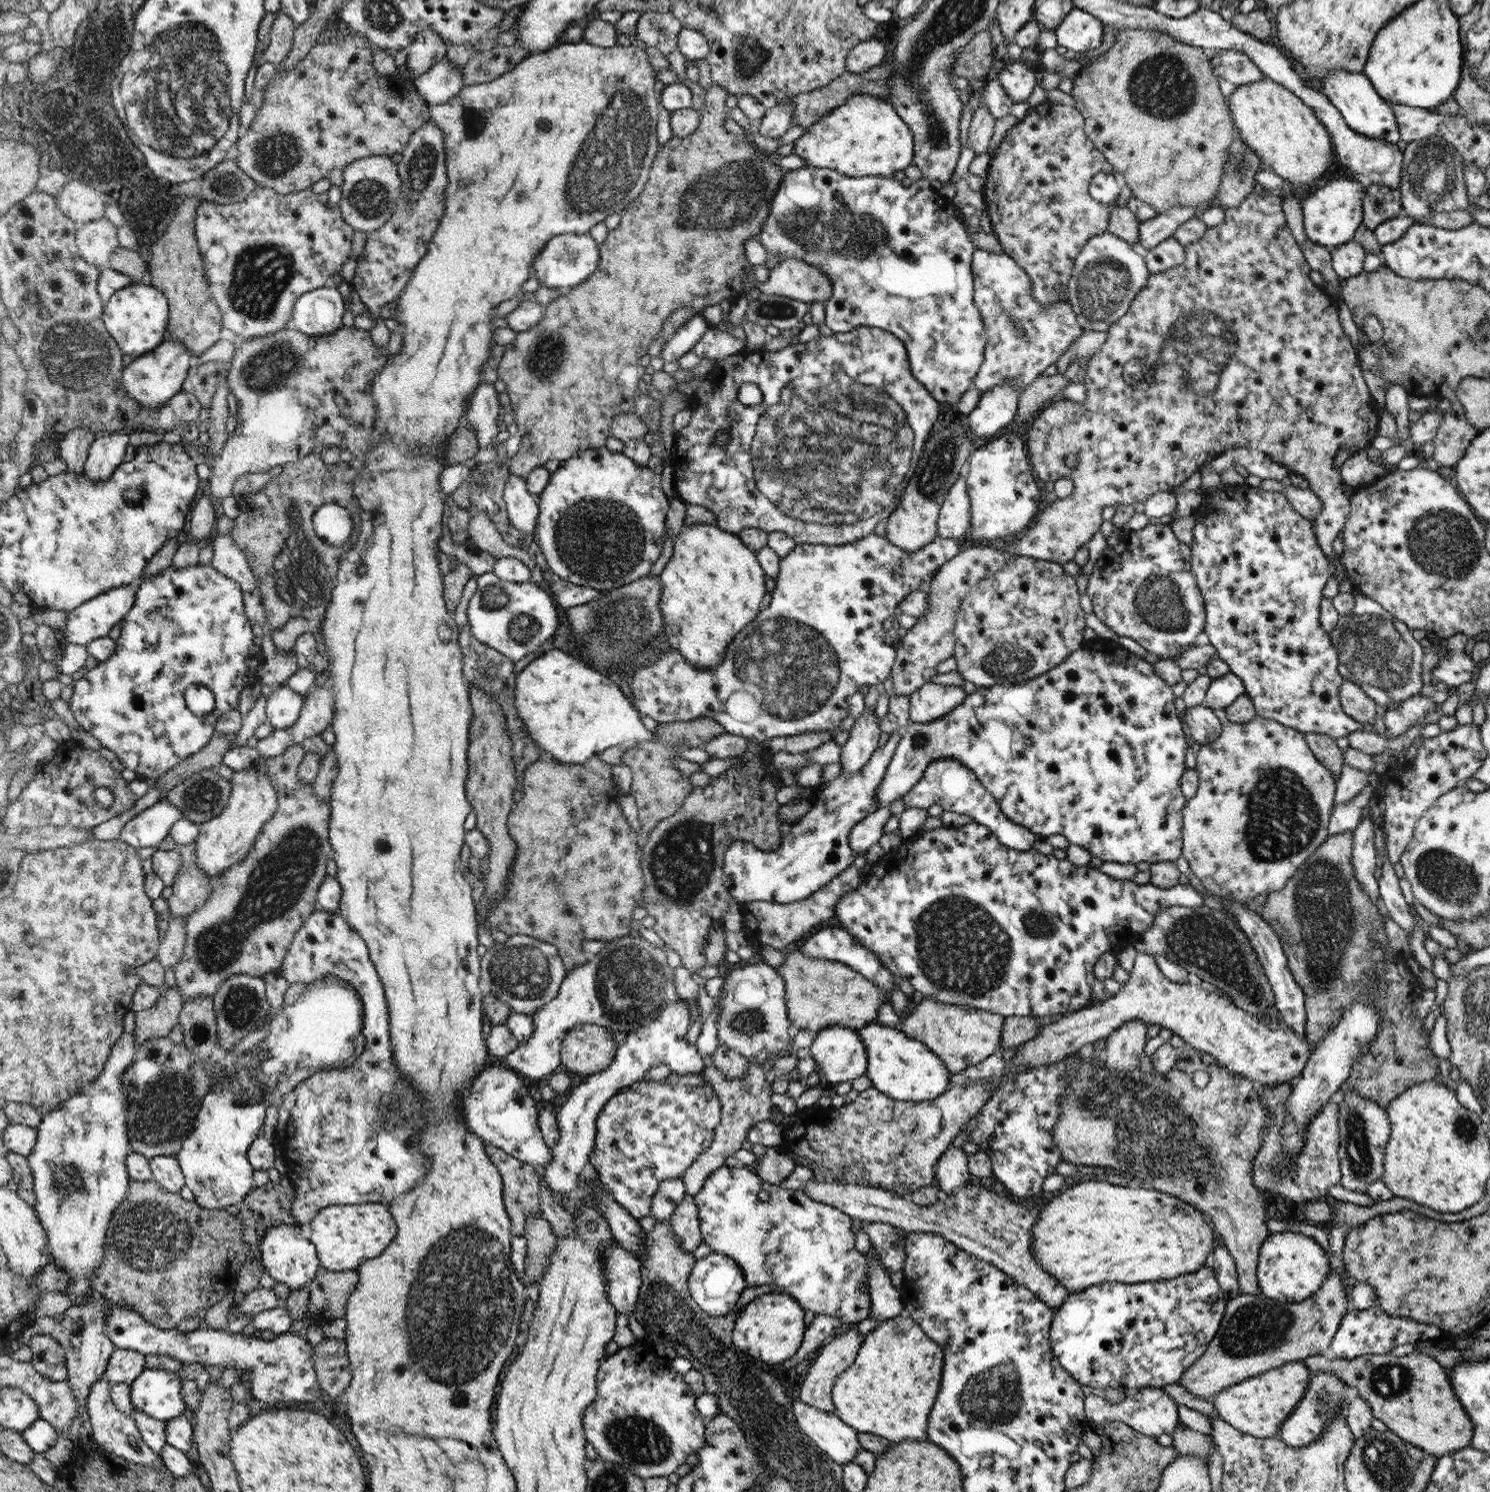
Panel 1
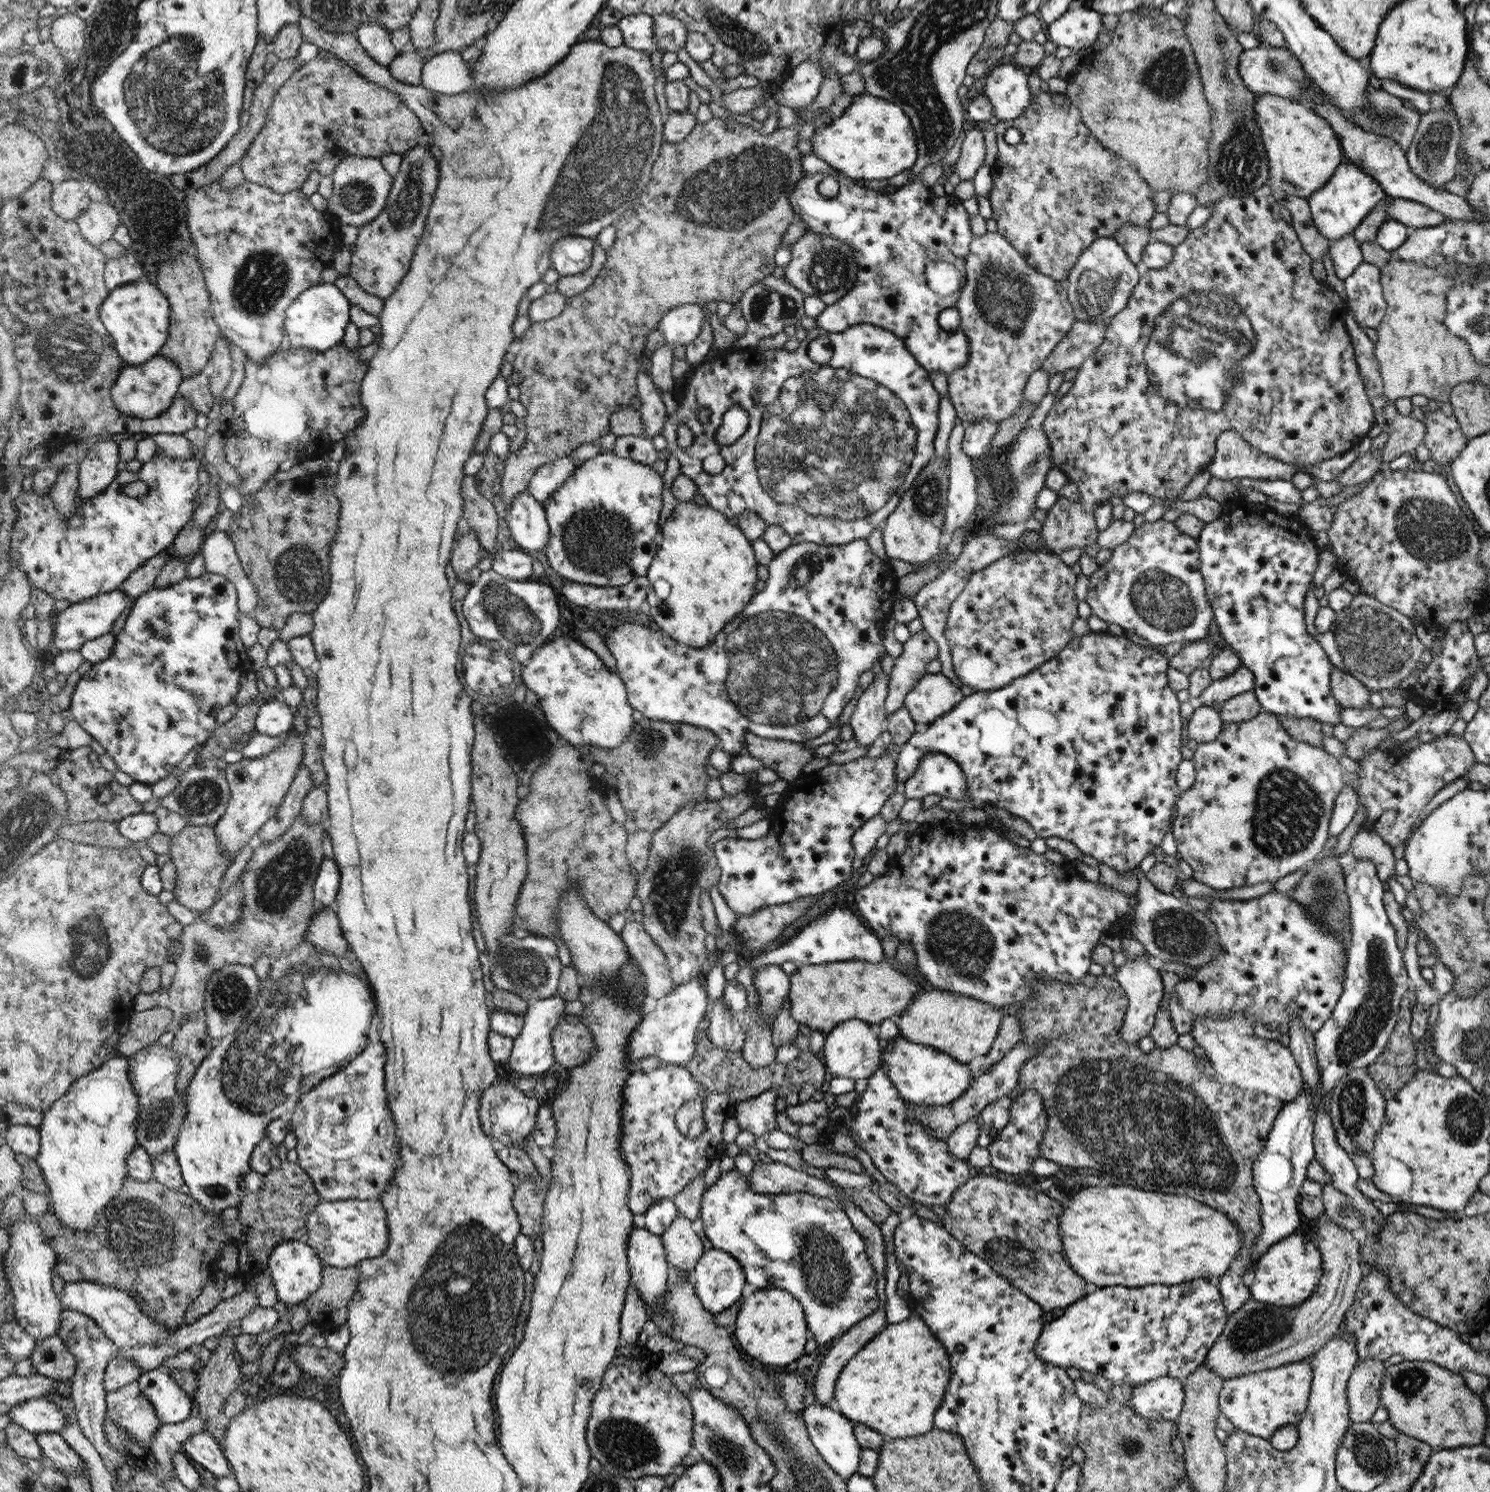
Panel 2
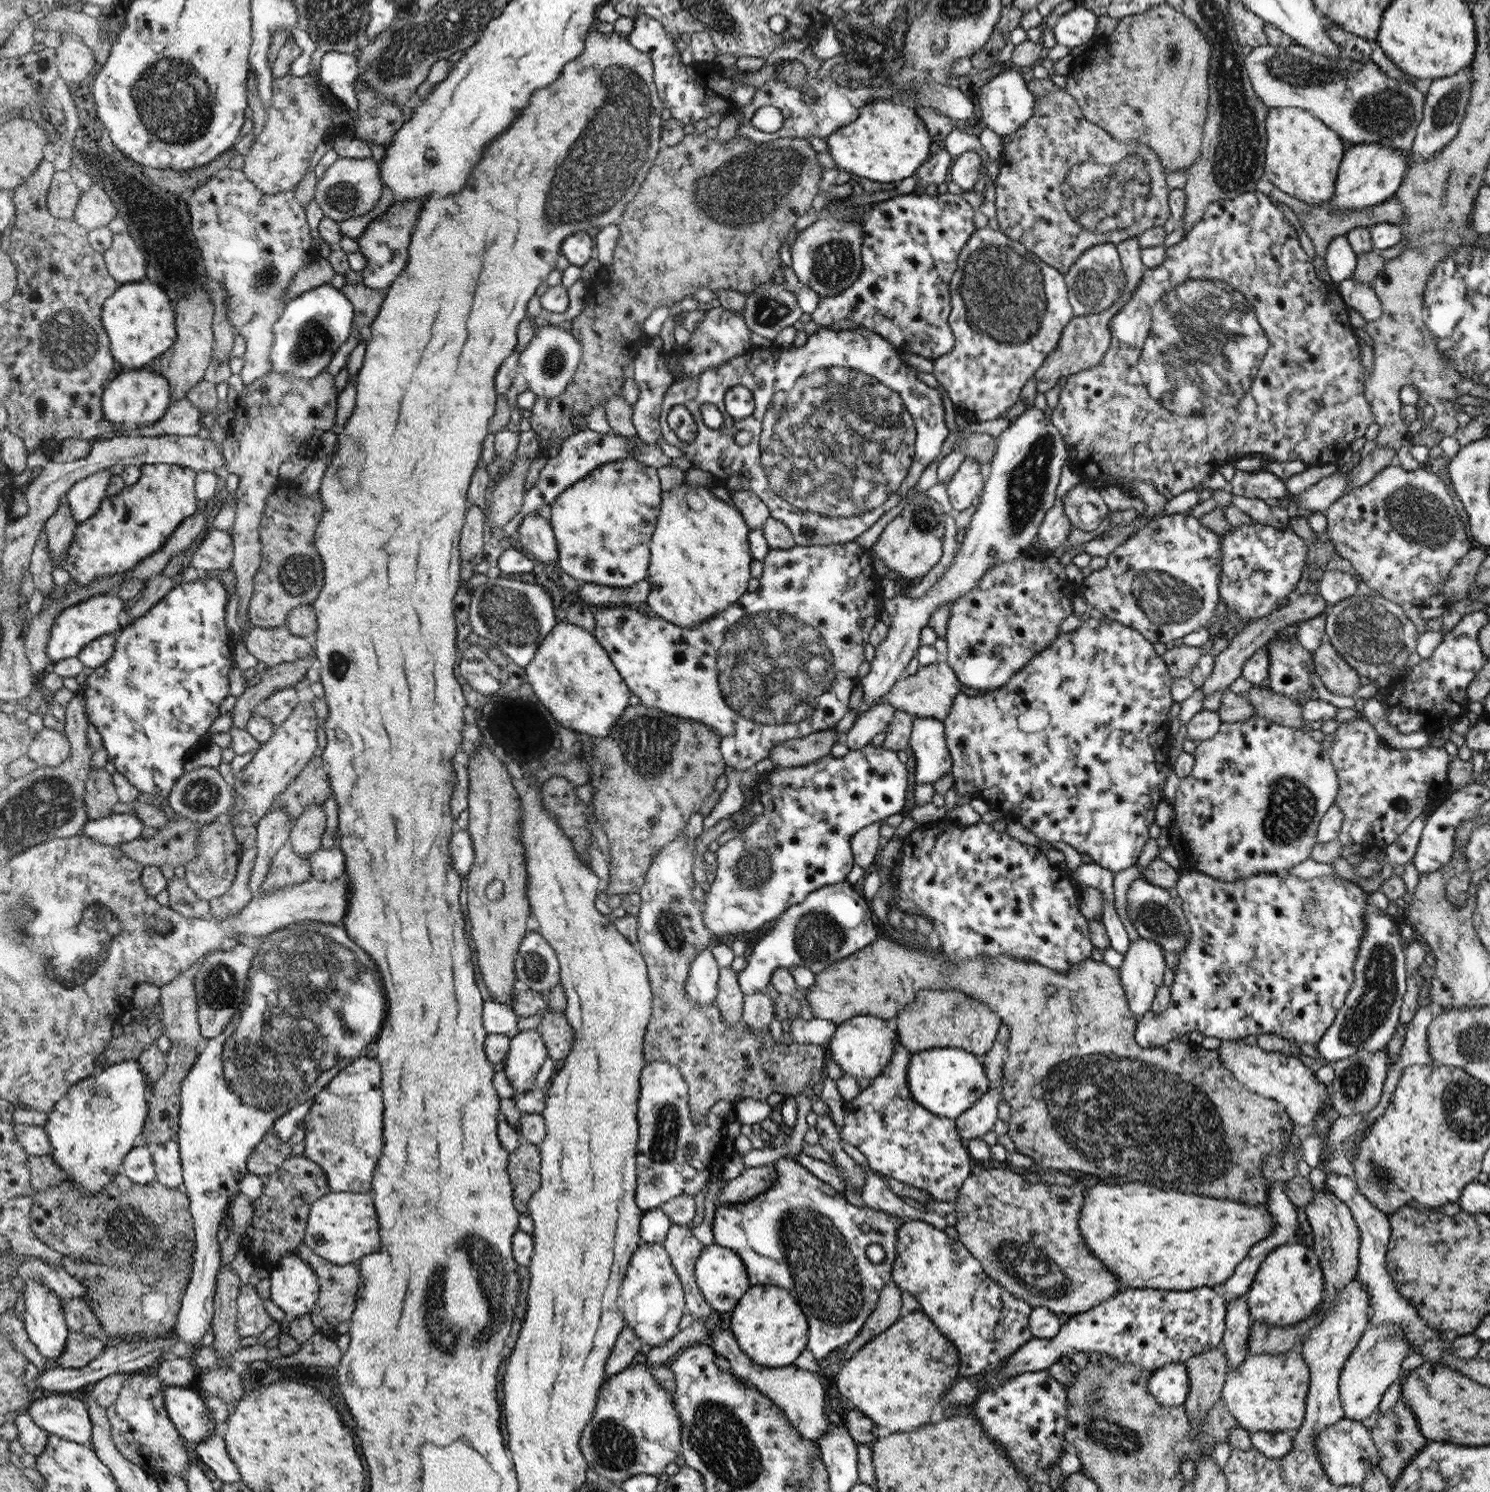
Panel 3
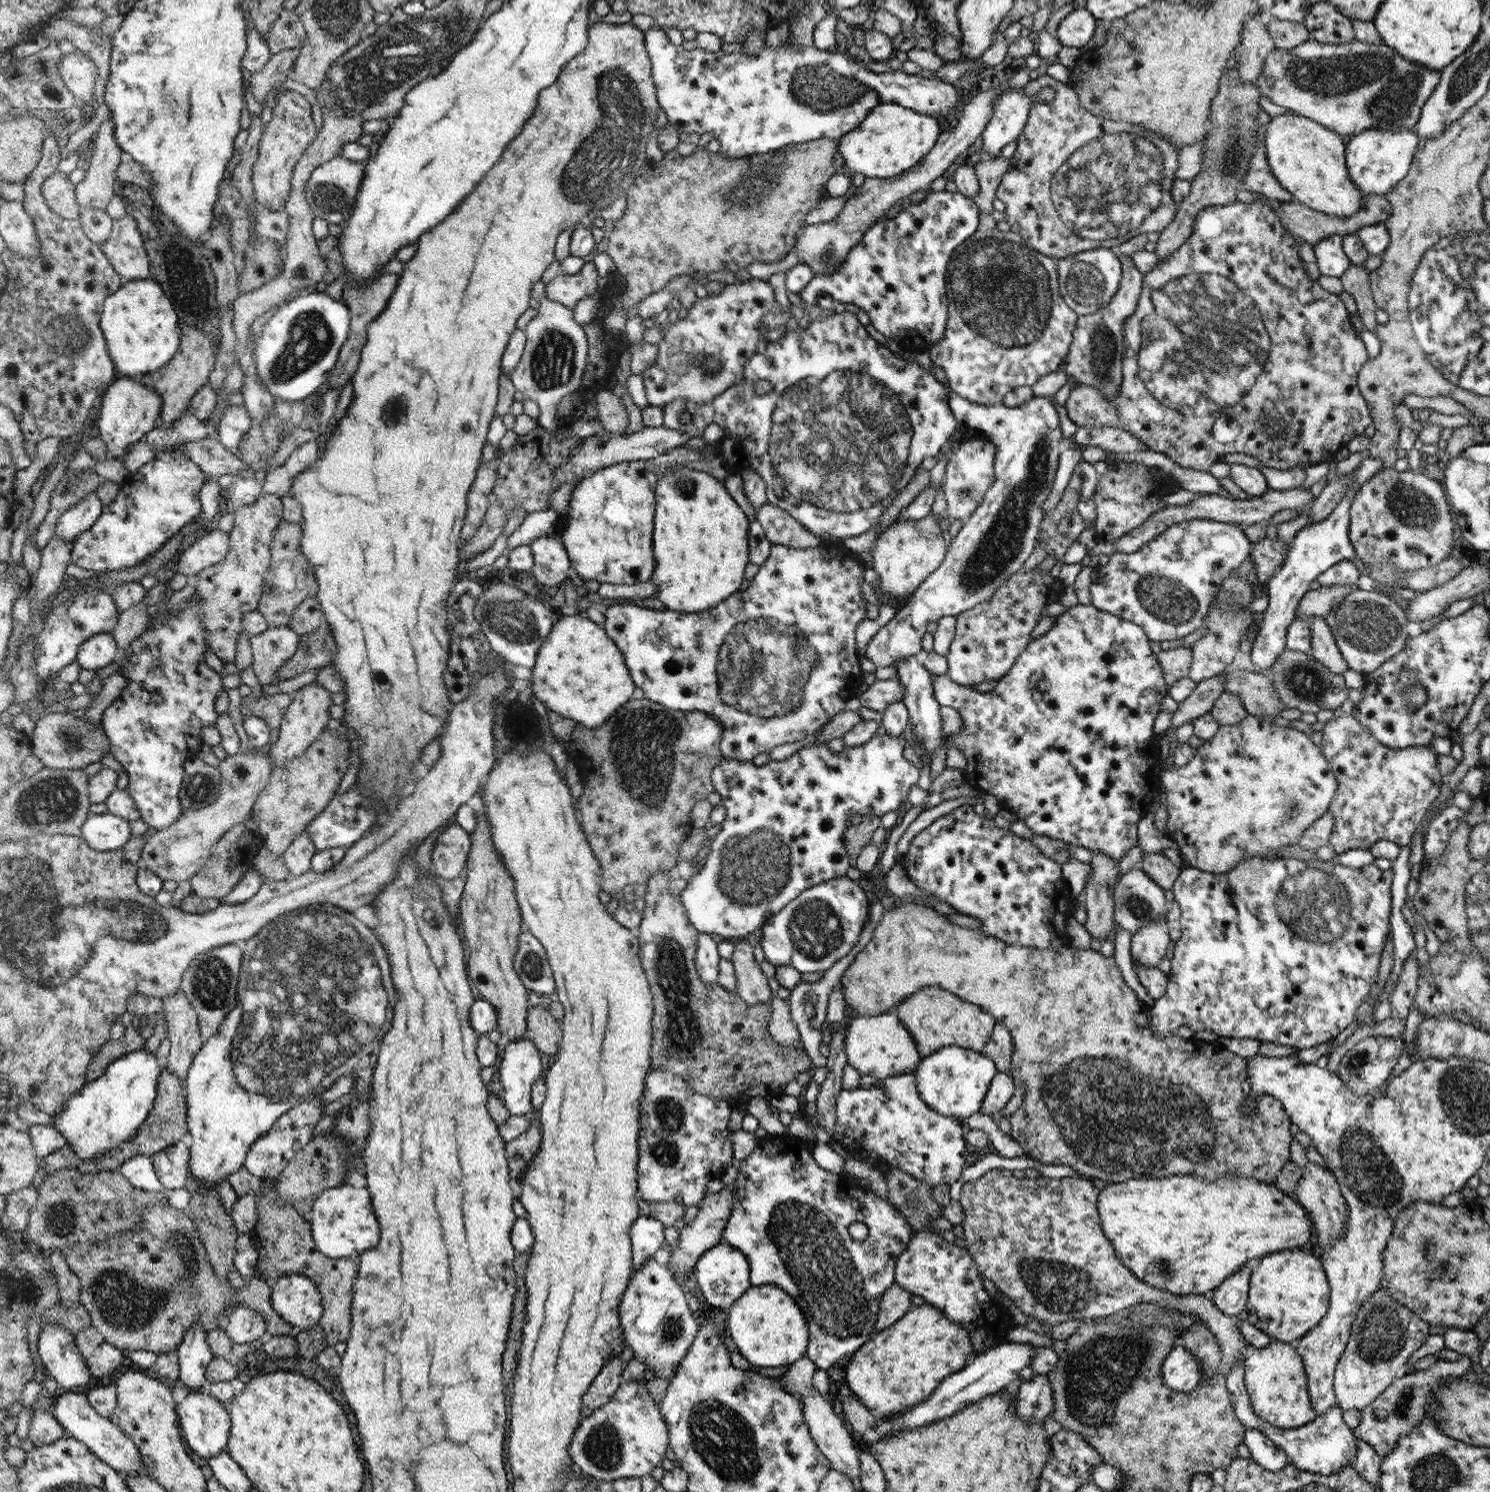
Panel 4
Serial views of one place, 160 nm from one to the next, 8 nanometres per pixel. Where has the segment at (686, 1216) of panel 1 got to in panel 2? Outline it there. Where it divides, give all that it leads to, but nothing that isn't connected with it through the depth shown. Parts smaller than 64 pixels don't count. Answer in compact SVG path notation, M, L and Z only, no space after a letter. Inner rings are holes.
M678 1215L661 1237L673 1270L690 1274L705 1251L702 1238L694 1231L694 1222Z

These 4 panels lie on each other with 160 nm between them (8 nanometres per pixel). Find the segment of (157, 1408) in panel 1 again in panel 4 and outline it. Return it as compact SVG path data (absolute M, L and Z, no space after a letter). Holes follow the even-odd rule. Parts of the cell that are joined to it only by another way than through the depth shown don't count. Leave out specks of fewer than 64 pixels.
M208 1391L183 1392L179 1395L177 1409L180 1417L181 1435L186 1438L186 1444L198 1456L202 1457L202 1459L210 1459L218 1456L222 1451L227 1452L227 1444L231 1432L231 1415L226 1411L226 1408L224 1408L222 1401L218 1397L212 1396Z

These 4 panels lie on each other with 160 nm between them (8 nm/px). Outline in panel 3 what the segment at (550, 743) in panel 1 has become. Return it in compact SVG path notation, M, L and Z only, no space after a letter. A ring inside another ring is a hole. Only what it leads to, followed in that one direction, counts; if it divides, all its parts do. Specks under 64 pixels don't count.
M562 620L524 670L532 690L540 696L540 702L548 708L554 720L580 736L583 733L604 738L627 710L631 689L615 667L610 653L598 642L599 638L592 633Z

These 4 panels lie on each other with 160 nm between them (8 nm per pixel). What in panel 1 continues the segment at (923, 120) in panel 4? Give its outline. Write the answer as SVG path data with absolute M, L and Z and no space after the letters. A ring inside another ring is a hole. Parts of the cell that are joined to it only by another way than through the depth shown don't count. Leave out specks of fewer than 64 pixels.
M855 95L852 96L848 101L836 108L833 108L829 113L825 113L820 120L817 120L814 124L807 127L807 131L796 139L794 142L794 155L804 159L808 163L808 167L811 168L828 168L836 170L836 172L844 172L846 176L859 177L859 176L879 176L879 177L894 177L895 172L903 170L910 166L914 162L915 157L915 137L911 131L910 125L901 117L898 110L890 104L887 100L880 99L871 95Z

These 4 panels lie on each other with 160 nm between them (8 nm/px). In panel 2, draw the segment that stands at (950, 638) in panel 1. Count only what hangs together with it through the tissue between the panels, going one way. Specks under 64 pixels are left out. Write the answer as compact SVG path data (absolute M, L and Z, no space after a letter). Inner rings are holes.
M925 630L910 636L903 644L903 652L892 667L890 688L887 692L885 711L887 716L904 706L907 694L928 672L927 666L937 658L939 644Z

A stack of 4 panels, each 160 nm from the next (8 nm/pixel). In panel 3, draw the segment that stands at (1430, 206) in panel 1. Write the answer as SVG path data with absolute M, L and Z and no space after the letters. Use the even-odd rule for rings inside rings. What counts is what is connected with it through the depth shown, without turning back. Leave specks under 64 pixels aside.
M1472 64L1460 70L1456 75L1446 76L1444 79L1435 79L1428 82L1426 89L1423 117L1418 123L1417 133L1411 148L1413 155L1428 159L1440 153L1440 151L1458 134L1461 122L1468 107L1468 100L1472 96Z

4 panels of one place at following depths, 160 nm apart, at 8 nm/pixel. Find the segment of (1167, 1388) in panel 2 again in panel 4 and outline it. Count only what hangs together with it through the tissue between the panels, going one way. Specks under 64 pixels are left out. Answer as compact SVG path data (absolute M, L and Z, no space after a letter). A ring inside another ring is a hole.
M1179 1343L1166 1355L1161 1366L1165 1385L1176 1392L1190 1392L1202 1383L1202 1370L1199 1360Z

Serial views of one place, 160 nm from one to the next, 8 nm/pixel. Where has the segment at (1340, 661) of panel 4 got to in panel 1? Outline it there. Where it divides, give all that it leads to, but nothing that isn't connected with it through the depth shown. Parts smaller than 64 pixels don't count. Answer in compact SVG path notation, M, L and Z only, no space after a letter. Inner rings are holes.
M1345 680L1339 690L1341 707L1348 716L1362 724L1374 724L1376 721L1376 705L1357 684Z

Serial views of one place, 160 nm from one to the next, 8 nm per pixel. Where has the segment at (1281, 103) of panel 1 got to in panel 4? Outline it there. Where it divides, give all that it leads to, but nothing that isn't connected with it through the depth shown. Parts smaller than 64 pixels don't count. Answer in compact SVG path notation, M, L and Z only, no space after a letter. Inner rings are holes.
M1278 115L1265 129L1266 159L1272 174L1294 200L1311 209L1339 217L1358 212L1363 192L1351 181L1346 167L1346 149L1342 136L1305 116Z

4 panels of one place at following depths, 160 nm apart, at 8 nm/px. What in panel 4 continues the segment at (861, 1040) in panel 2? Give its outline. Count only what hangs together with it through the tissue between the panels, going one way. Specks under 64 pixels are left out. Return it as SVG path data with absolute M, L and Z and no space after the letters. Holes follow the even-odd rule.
M888 1012L879 1016L854 1017L845 1028L844 1047L847 1064L859 1069L864 1076L874 1075L879 1079L916 1072L923 1056L916 1046L915 1038L909 1029L904 1028L896 1016Z

